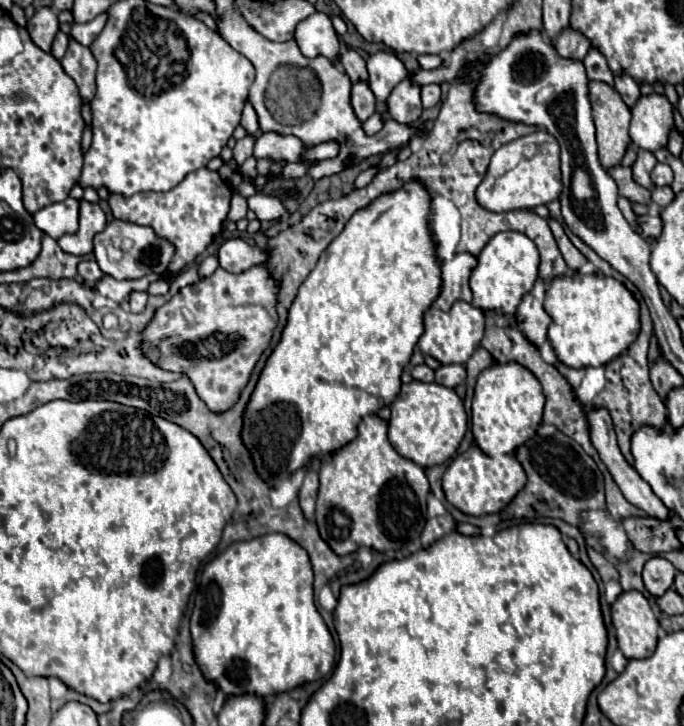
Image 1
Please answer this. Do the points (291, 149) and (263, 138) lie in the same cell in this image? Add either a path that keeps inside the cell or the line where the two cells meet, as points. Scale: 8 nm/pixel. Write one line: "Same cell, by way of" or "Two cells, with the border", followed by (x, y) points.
Same cell, by way of (277, 138)

